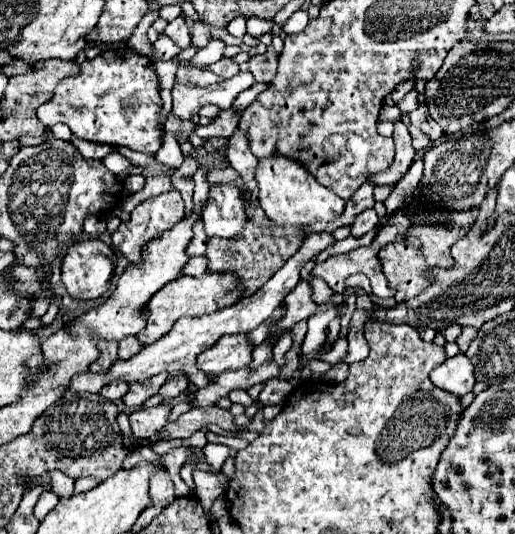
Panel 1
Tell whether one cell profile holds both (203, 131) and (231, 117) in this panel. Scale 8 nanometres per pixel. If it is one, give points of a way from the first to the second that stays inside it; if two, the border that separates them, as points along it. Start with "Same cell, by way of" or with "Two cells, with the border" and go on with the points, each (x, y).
Same cell, by way of (217, 127)

